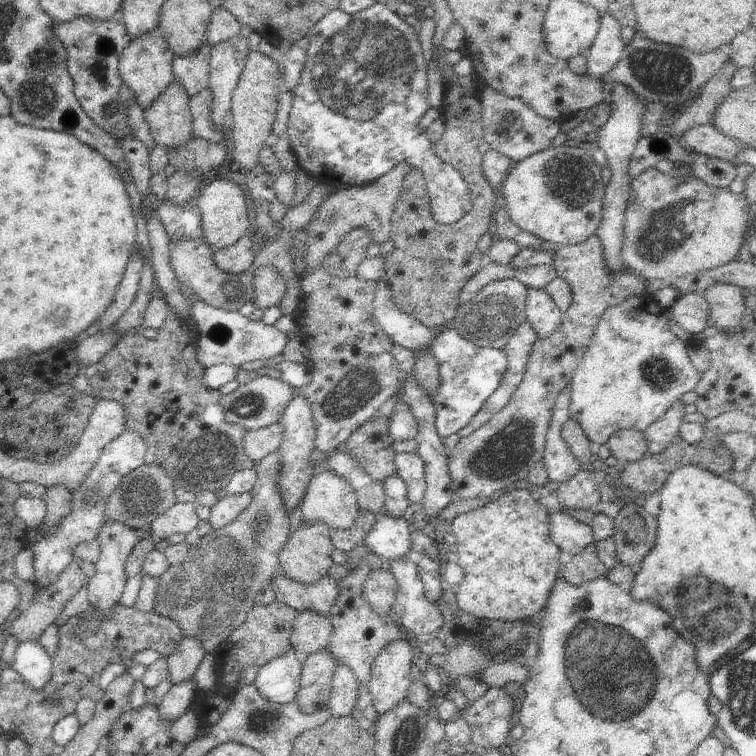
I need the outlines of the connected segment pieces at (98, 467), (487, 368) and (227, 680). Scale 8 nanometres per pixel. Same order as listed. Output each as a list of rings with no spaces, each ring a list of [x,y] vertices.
[[[130,430],[124,431],[119,437],[110,441],[108,446],[103,448],[94,468],[90,471],[86,480],[84,480],[77,491],[73,491],[71,494],[72,514],[62,520],[61,525],[58,529],[55,529],[55,532],[52,535],[40,540],[40,542],[36,543],[32,548],[34,553],[33,565],[35,568],[35,586],[37,587],[37,592],[38,589],[46,589],[58,580],[58,577],[65,569],[65,566],[74,558],[73,550],[75,546],[78,546],[81,542],[90,542],[98,538],[96,530],[100,527],[102,528],[102,524],[105,524],[106,516],[104,510],[107,507],[107,500],[109,499],[111,492],[116,488],[116,485],[122,477],[125,477],[127,474],[130,474],[130,472],[144,464],[147,448],[148,443],[141,437],[141,434]]]
[[[448,326],[438,333],[431,348],[440,375],[440,388],[434,398],[436,428],[445,438],[465,429],[481,406],[500,386],[506,372],[507,356],[502,349],[477,347]]]
[[[276,599],[267,605],[255,604],[247,614],[246,620],[212,653],[216,665],[217,682],[235,692],[245,686],[254,685],[259,670],[265,664],[277,656],[294,650],[289,637],[298,613],[295,608]]]

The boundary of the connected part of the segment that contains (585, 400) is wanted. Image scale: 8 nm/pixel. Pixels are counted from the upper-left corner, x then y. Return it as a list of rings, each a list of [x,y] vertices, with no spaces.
[[[634,295],[627,298],[624,302],[618,303],[602,313],[601,319],[597,324],[594,334],[591,338],[586,354],[578,363],[576,372],[573,374],[570,384],[572,391],[570,397],[569,411],[572,419],[576,419],[579,425],[584,429],[585,435],[589,438],[589,442],[593,447],[601,444],[607,444],[610,435],[620,429],[636,429],[640,432],[645,432],[653,422],[656,422],[666,411],[676,402],[680,401],[686,392],[694,390],[696,385],[700,383],[703,373],[698,371],[690,358],[688,357],[688,345],[684,341],[680,341],[669,328],[669,313],[665,311],[652,296],[649,295]]]

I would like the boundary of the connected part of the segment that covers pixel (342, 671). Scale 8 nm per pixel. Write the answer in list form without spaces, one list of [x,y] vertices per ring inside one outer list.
[[[338,664],[333,672],[330,689],[328,708],[331,716],[342,718],[350,715],[356,706],[360,689],[354,671],[349,666]]]

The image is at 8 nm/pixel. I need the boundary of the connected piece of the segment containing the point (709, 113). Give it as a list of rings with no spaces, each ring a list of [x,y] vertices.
[[[729,58],[725,65],[702,87],[700,96],[694,104],[683,111],[682,116],[668,128],[668,132],[679,140],[680,146],[686,152],[696,152],[688,150],[685,146],[683,136],[693,128],[702,125],[714,126],[716,112],[722,106],[726,96],[730,91],[730,79],[737,66]]]

